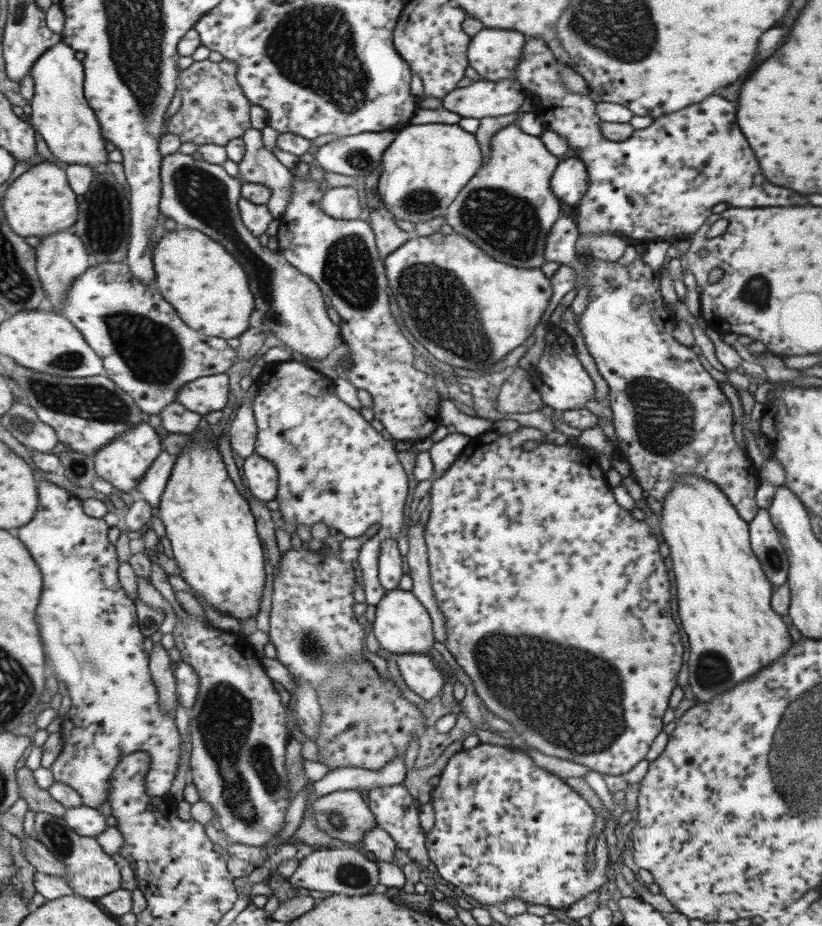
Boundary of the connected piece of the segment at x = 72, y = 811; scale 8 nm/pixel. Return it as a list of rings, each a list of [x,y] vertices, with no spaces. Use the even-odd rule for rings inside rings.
[[[84,804],[78,808],[68,808],[63,819],[80,836],[96,837],[109,827],[104,814]]]

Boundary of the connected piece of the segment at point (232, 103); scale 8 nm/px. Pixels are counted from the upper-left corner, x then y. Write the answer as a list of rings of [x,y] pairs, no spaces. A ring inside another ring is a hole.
[[[226,58],[219,62],[209,59],[194,61],[187,69],[181,70],[179,77],[182,84],[180,86],[182,105],[177,113],[169,118],[166,132],[177,134],[182,143],[194,142],[199,145],[226,146],[233,138],[240,138],[251,128],[250,112],[253,104],[244,96],[244,91],[237,82],[237,72],[238,66]]]

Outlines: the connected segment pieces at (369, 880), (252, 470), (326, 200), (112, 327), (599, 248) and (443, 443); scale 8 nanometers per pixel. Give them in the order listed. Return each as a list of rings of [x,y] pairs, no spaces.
[[[360,847],[343,850],[313,851],[300,861],[295,874],[288,880],[294,888],[305,888],[332,894],[373,894],[379,884],[377,861]]]
[[[252,454],[242,460],[242,478],[254,497],[268,503],[278,494],[278,471],[273,462]]]
[[[350,186],[327,187],[322,196],[321,207],[328,216],[345,221],[359,222],[358,216],[362,214],[358,192]]]
[[[110,262],[92,264],[72,282],[70,290],[66,292],[64,310],[60,310],[86,339],[103,361],[105,377],[124,390],[135,404],[148,415],[160,415],[165,407],[177,401],[179,391],[187,383],[194,380],[225,374],[234,365],[236,349],[228,345],[226,339],[210,336],[186,326],[176,310],[162,298],[158,286],[142,283],[124,262]]]
[[[579,234],[576,242],[577,250],[586,248],[587,252],[597,260],[604,262],[617,262],[626,252],[626,241],[623,237],[612,236],[594,236],[594,234]]]
[[[460,433],[447,434],[440,441],[437,441],[429,448],[430,458],[433,462],[433,474],[430,480],[440,478],[447,472],[448,468],[458,460],[462,450],[470,443],[471,438]]]

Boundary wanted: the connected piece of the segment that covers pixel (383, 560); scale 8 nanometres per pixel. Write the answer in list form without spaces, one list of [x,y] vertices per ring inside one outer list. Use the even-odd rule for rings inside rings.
[[[394,538],[380,542],[380,556],[378,556],[378,579],[386,590],[396,590],[400,579],[404,575],[402,570],[402,556],[398,551],[398,543]]]

